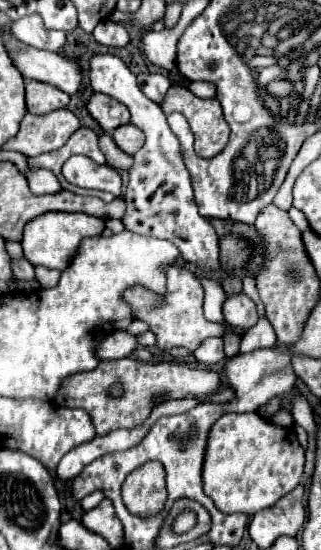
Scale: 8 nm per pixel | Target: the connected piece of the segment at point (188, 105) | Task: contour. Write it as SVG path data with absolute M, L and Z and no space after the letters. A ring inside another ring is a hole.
M171 85L161 107L165 115L179 111L187 117L199 157L213 157L227 145L229 125L223 119L217 99L199 99L187 87Z

